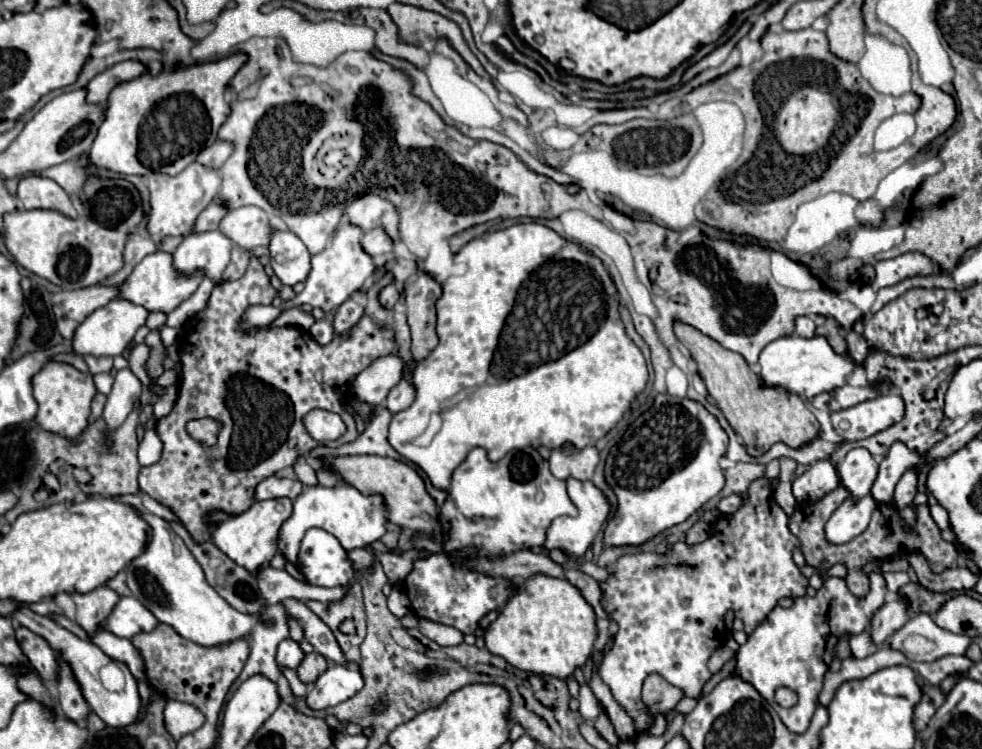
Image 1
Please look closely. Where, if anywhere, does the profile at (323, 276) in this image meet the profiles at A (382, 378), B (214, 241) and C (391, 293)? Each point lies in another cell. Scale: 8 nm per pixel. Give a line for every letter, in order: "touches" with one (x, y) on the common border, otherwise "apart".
A: apart
B: apart
C: apart

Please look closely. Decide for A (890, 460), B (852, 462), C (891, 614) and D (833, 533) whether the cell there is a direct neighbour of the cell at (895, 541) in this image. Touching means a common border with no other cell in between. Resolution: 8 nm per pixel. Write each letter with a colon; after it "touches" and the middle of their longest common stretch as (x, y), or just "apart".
A: touches (884, 502)
B: touches (846, 488)
C: apart
D: touches (852, 537)

